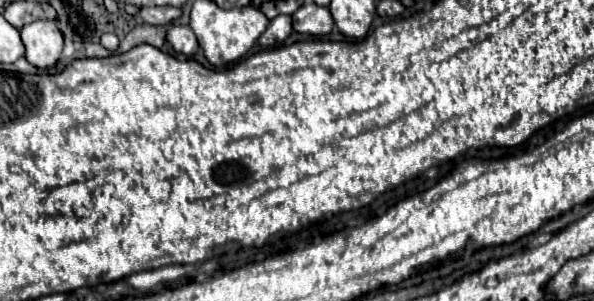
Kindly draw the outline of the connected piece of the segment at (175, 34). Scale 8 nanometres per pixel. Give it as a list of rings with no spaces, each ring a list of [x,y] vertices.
[[[170,25],[168,33],[166,33],[166,39],[172,45],[172,49],[176,53],[182,53],[182,55],[194,55],[196,49],[198,49],[196,35],[186,25]]]

